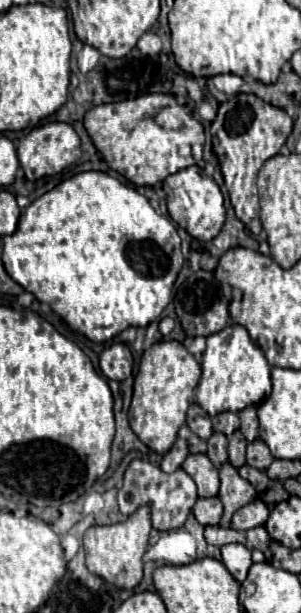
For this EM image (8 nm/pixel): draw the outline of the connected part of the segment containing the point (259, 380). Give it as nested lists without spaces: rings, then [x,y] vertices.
[[[228,325],[226,329],[208,337],[208,347],[202,355],[202,379],[196,387],[196,401],[212,417],[222,411],[242,411],[248,405],[258,405],[272,391],[270,365],[262,347],[250,339],[242,325]]]

